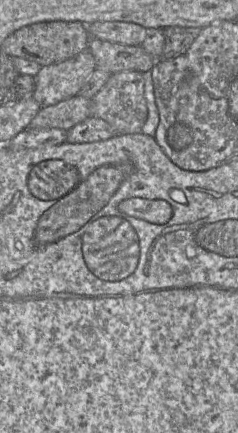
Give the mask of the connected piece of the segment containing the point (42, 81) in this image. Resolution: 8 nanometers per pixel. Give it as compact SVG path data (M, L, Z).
M87 48L73 58L41 67L31 96L42 107L55 105L78 95L95 70L94 56Z

